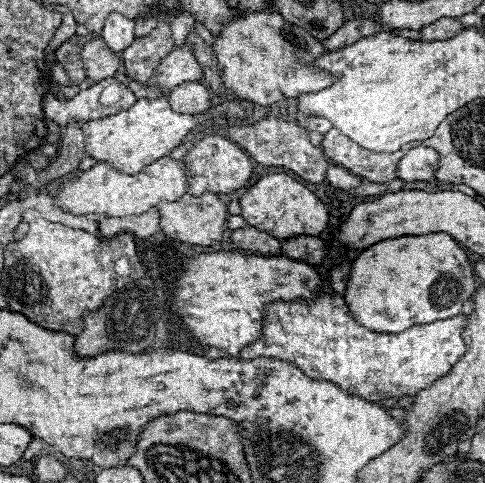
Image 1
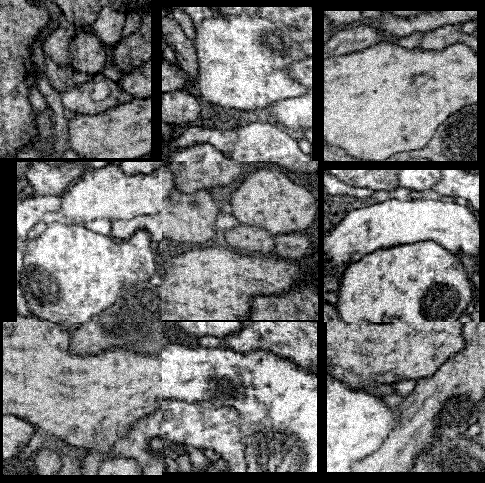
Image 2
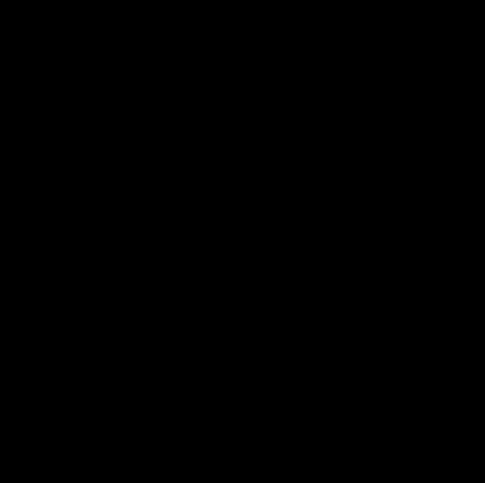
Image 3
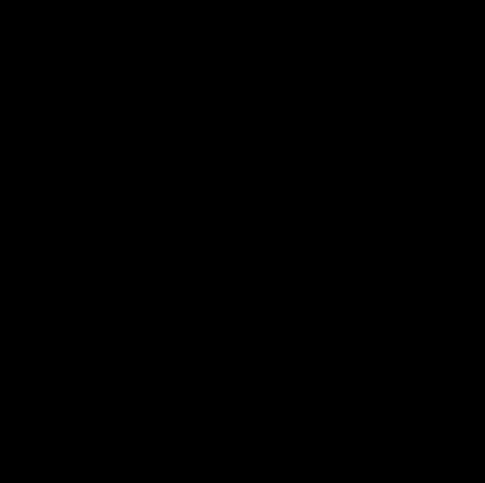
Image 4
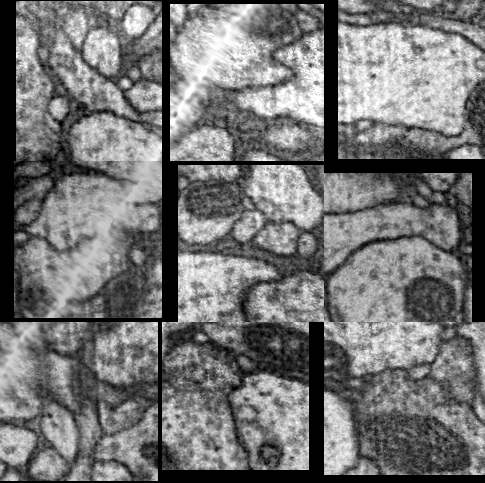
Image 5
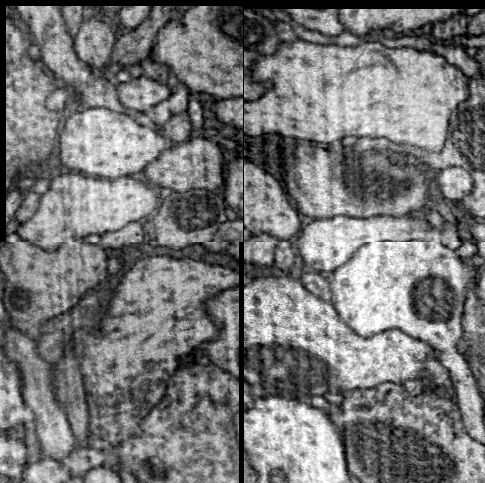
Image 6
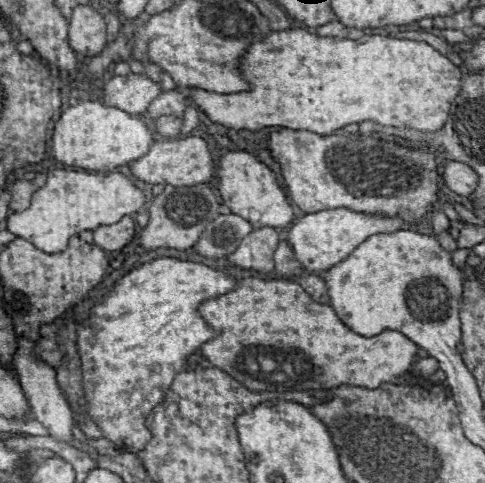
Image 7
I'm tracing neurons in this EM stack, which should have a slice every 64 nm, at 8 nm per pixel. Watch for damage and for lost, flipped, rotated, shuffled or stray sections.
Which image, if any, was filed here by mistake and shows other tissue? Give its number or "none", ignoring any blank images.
none

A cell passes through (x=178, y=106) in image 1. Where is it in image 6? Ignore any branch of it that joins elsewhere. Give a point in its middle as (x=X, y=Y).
(x=178, y=128)

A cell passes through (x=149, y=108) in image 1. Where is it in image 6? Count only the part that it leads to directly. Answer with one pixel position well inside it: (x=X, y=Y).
(x=109, y=145)

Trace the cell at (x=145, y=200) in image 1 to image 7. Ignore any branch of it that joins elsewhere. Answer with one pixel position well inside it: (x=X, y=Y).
(x=71, y=202)

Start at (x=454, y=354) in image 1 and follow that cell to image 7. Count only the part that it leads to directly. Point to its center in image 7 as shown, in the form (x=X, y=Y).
(x=269, y=334)

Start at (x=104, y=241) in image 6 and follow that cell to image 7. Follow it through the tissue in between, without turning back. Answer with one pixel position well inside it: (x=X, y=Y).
(x=109, y=238)

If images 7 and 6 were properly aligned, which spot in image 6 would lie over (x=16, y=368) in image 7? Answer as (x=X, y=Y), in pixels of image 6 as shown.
(x=12, y=368)

